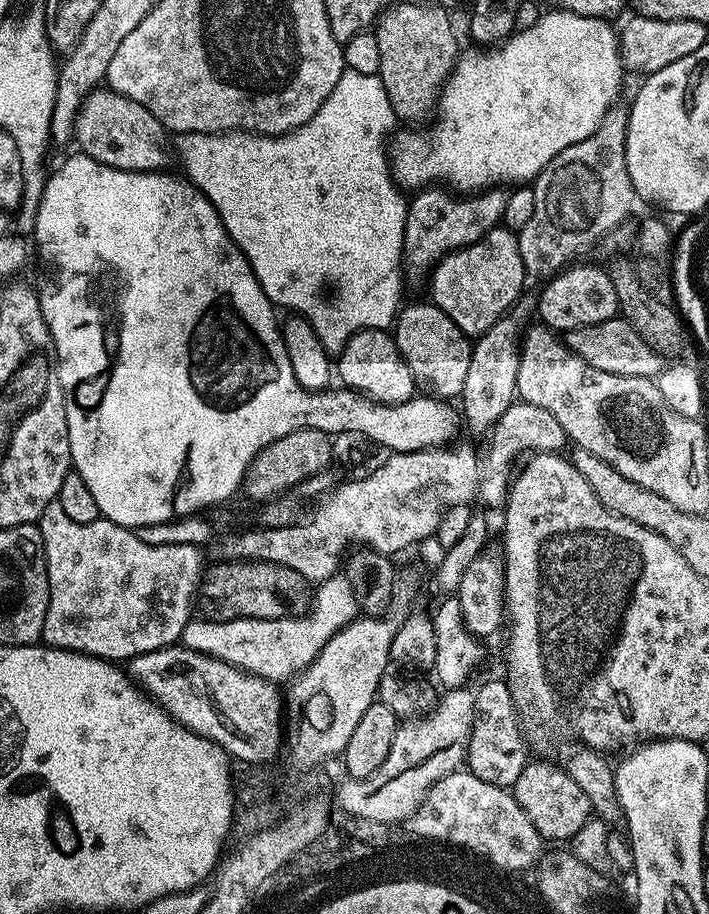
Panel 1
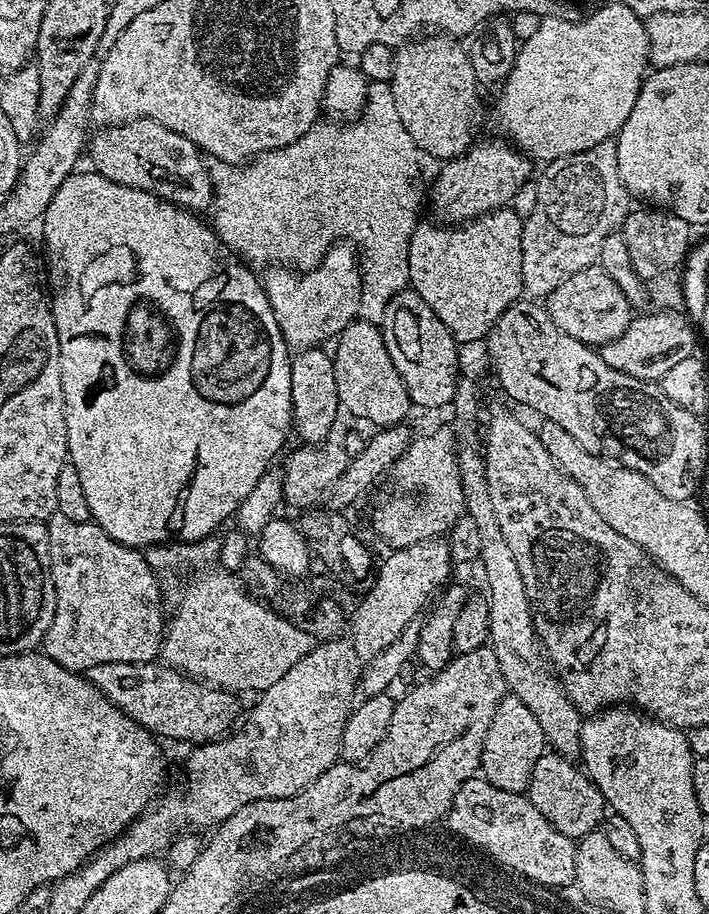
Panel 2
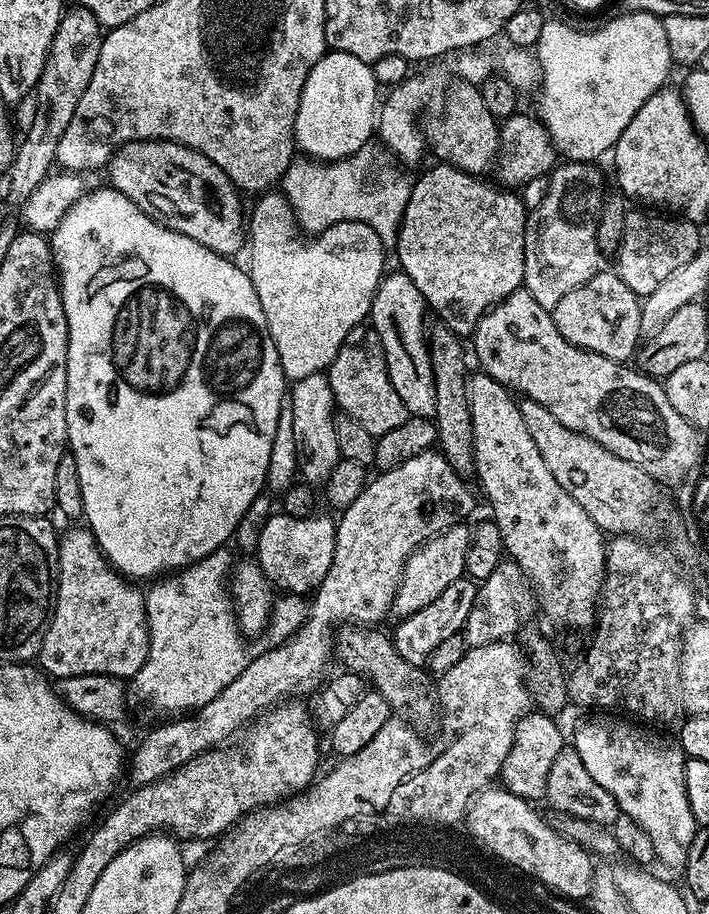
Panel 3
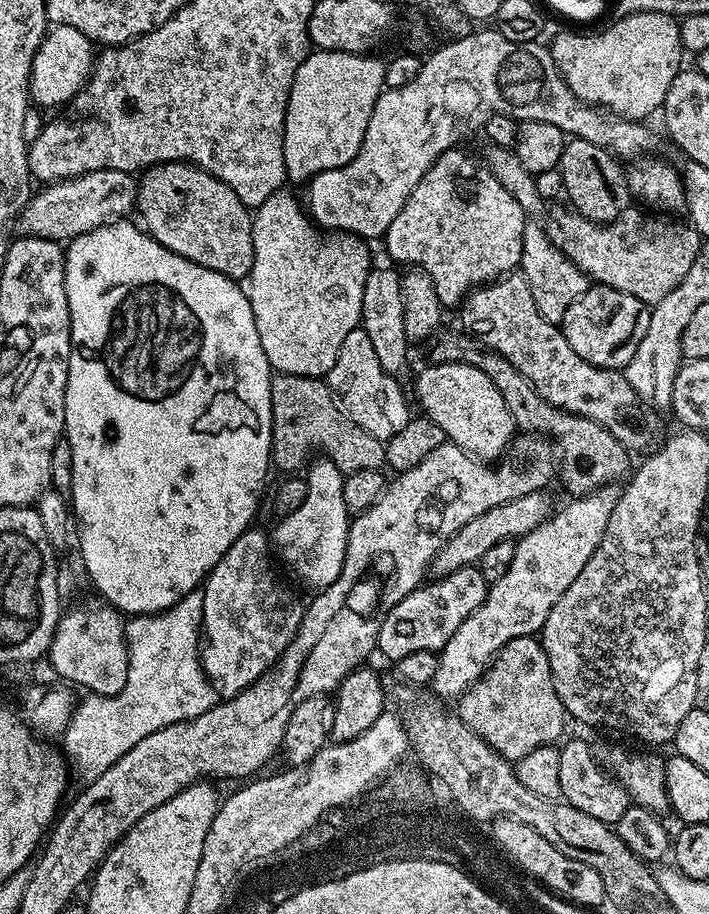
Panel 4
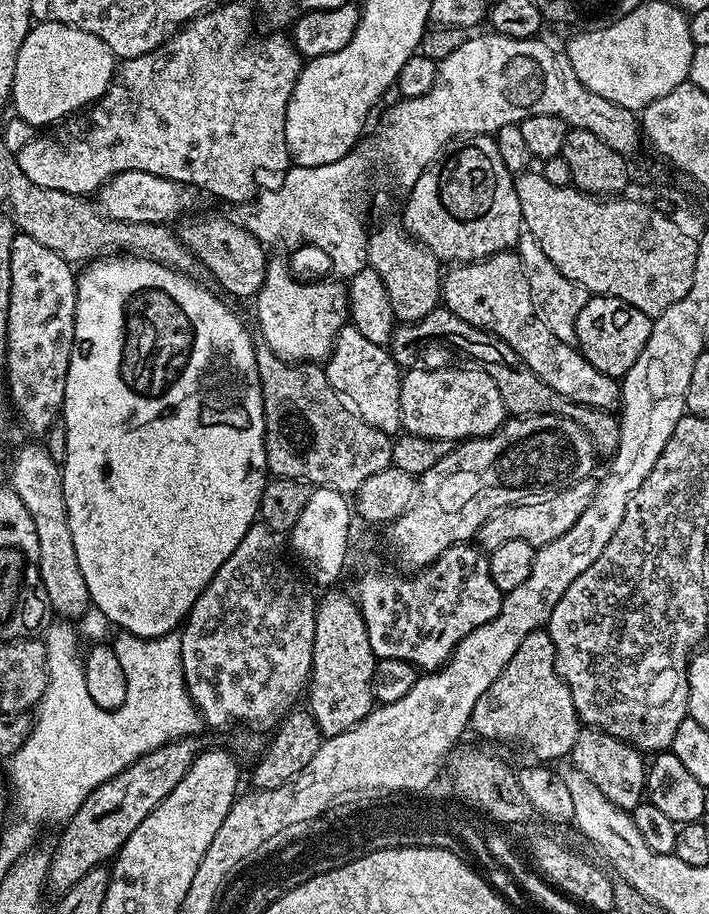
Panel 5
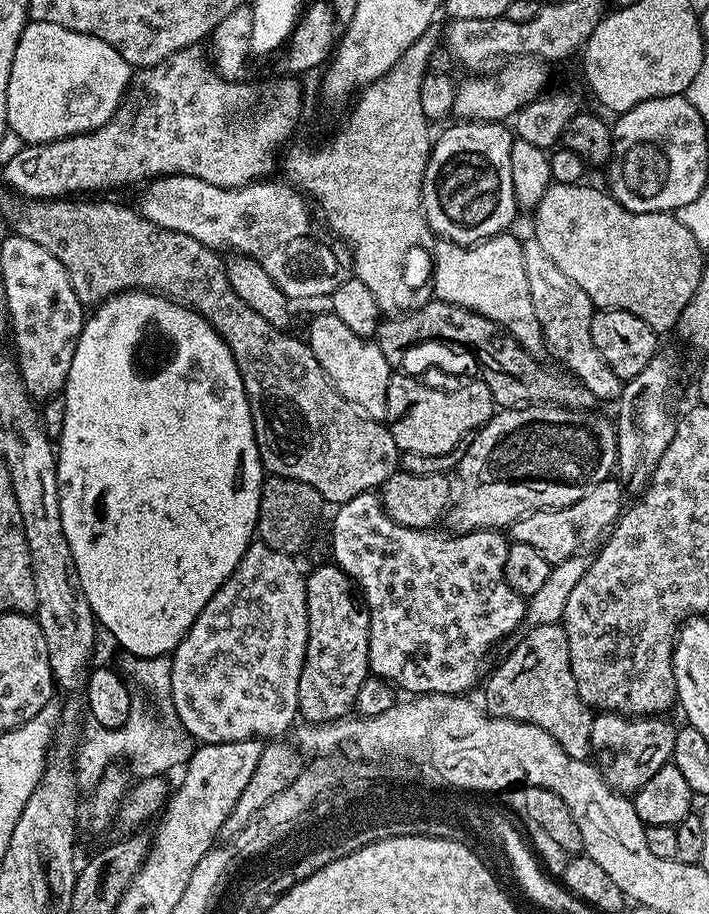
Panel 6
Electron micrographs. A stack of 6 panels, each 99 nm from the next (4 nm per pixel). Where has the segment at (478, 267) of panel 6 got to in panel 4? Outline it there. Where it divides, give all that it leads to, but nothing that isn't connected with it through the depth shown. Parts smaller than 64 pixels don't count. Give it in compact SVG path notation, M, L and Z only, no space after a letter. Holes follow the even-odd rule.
M522 274L502 276L491 284L472 289L459 305L459 312L463 331L480 336L476 338L487 351L502 354L550 406L606 426L606 430L633 453L643 453L653 447L657 413L641 400L623 371L599 368L570 350L570 342L566 342L563 331L538 314L538 306L534 306L530 286Z

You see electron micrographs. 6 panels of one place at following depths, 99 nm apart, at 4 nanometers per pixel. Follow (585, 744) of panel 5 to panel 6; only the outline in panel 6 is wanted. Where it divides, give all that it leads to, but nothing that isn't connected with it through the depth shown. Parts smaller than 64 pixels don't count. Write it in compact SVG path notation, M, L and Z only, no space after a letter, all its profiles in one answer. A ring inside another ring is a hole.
M600 712L593 715L590 726L592 752L605 752L608 765L603 765L604 779L617 792L635 794L664 764L669 763L674 750L677 725L668 718L633 718L619 712Z

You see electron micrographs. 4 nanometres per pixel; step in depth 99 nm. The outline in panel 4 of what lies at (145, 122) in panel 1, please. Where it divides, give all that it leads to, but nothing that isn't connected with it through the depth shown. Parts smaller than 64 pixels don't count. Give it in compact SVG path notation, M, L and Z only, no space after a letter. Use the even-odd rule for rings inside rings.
M178 160L145 168L138 176L135 207L148 235L166 250L237 282L249 275L254 262L253 213L214 174Z

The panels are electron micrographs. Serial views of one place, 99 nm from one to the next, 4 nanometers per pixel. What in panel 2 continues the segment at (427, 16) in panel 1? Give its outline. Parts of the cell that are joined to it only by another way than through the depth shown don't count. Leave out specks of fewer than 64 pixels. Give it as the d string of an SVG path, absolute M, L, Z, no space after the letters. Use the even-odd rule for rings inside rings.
M428 34L423 38L413 38L395 49L394 74L390 81L394 107L398 110L402 126L406 126L406 134L414 138L414 142L425 157L433 156L436 162L463 156L477 139L476 131L484 120L484 110L480 106L482 88L474 78L474 66L470 66L465 45L460 44L463 43L455 36Z

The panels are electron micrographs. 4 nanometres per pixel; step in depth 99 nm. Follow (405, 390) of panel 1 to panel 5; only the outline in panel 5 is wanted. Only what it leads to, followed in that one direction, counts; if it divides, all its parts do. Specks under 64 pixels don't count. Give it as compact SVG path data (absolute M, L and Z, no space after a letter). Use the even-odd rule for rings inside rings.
M345 326L333 342L332 353L326 360L330 386L338 394L342 406L362 422L382 430L389 438L401 431L400 378L402 369L394 362L391 351L383 344L369 342L357 328Z

